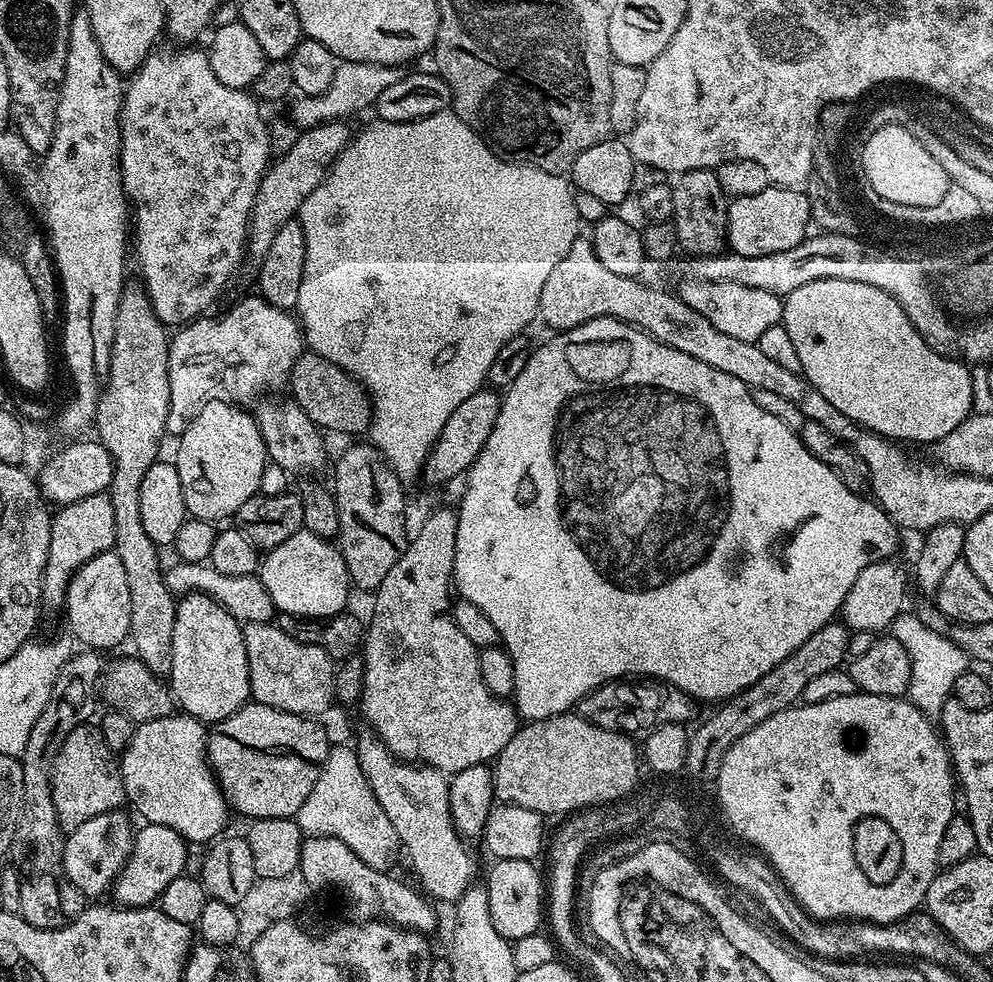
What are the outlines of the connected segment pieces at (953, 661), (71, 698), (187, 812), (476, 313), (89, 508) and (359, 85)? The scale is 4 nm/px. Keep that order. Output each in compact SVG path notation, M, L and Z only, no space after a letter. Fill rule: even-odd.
M905 610L898 618L894 618L890 634L902 642L906 654L910 654L912 678L906 698L915 708L922 710L924 716L939 717L942 706L952 696L954 682L958 682L960 675L969 671L970 657L949 640L945 633L930 630L930 626L926 626L923 619L919 615L916 617L911 610Z
M80 650L64 663L50 690L50 698L46 698L46 706L42 706L42 714L38 714L38 722L34 722L30 738L26 738L24 751L18 757L22 766L22 810L14 841L14 856L16 852L20 859L18 871L22 890L18 915L30 922L30 926L46 930L66 926L86 907L86 897L64 876L66 833L58 822L58 810L54 810L52 771L54 758L58 758L62 742L70 738L70 730L85 723L96 708L96 700L98 704L98 689L106 667L106 660L100 656L103 655L96 650Z
M173 714L137 723L134 738L119 753L118 763L127 803L136 807L141 821L170 826L192 846L207 845L225 831L230 805L208 763L205 721Z
M451 110L439 112L435 118L418 118L410 122L386 122L379 118L373 119L373 121L373 124L366 125L361 132L357 131L353 135L348 145L342 150L340 157L332 164L332 169L328 171L328 175L324 177L322 183L314 190L314 194L310 194L310 198L306 198L306 202L302 202L298 219L302 226L302 234L305 235L304 273L302 274L302 286L298 286L298 302L296 303L294 312L300 321L301 328L304 329L305 345L322 358L334 362L334 366L346 370L352 379L364 385L364 391L367 392L368 398L372 402L372 423L366 429L367 439L380 449L381 454L384 455L384 459L396 471L401 481L409 482L408 480L421 475L424 464L428 460L430 450L438 442L438 434L442 434L442 426L446 426L450 414L454 414L454 410L458 410L459 404L466 402L466 398L470 398L470 394L474 394L479 388L485 387L490 366L494 362L494 358L498 358L502 346L506 346L506 342L510 342L510 338L521 335L525 331L524 327L532 319L534 321L537 319L540 311L540 299L542 298L542 286L546 282L546 278L550 278L554 266L558 266L558 262L562 262L562 258L566 258L566 250L570 250L572 243L581 235L580 228L582 229L582 221L578 214L578 206L576 205L576 192L573 185L563 175L547 172L546 170L538 170L533 164L513 162L511 159L497 154L491 144L486 143L470 126L466 126L466 122L462 122L462 118L458 118L456 113Z
M107 492L90 494L90 498L82 498L73 504L63 505L60 513L52 516L50 530L50 550L46 554L46 566L42 578L43 607L63 609L64 600L68 596L68 587L74 574L90 558L103 552L115 549L114 542L114 502L110 502Z
M353 60L337 63L333 84L323 94L293 99L290 118L302 130L325 124L331 120L347 121L348 116L356 116L359 112L366 111L367 108L369 111L375 105L378 94L382 94L382 90L387 90L389 86L394 86L394 82L398 82L401 75L401 69L391 64L354 62Z

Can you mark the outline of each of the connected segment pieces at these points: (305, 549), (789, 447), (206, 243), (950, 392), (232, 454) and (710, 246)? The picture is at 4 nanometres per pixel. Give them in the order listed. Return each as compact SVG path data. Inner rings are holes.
M301 530L278 546L267 549L258 569L260 581L270 590L277 613L288 618L323 618L337 616L348 605L350 581L346 562L332 540Z
M609 316L594 318L582 326L557 331L541 348L540 345L533 347L526 366L522 366L522 374L518 374L518 378L514 378L512 385L503 393L498 410L498 422L494 422L494 430L490 430L490 438L486 438L486 446L482 446L478 458L468 467L466 479L463 481L465 482L464 497L461 498L460 504L458 503L458 542L454 550L454 570L452 571L452 583L459 599L474 602L474 606L478 606L478 610L482 610L482 614L486 614L486 618L494 622L502 646L514 662L514 686L516 687L514 703L516 711L525 721L563 716L569 710L575 709L586 694L601 688L610 680L621 678L651 678L653 681L670 684L682 690L686 695L691 696L693 701L723 702L746 690L746 686L754 686L754 682L758 682L762 674L770 674L770 670L774 670L778 662L790 658L790 654L794 654L794 650L798 650L798 646L802 646L802 642L806 642L810 634L822 630L822 626L833 623L850 586L854 586L854 578L858 578L858 574L862 574L862 570L866 570L866 566L870 566L875 560L895 557L898 529L881 510L879 504L871 499L863 500L858 493L851 492L844 485L843 478L830 465L823 464L796 435L797 433L790 426L786 426L786 422L778 422L774 414L766 414L766 410L762 410L762 406L754 402L752 389L747 384L738 382L738 378L726 374L726 370L706 366L706 362L698 362L698 358L690 358L690 354L682 354L682 350L674 350L674 346L666 346L658 342L649 332L643 332L624 320L615 320Z
M172 46L153 51L147 56L144 64L137 72L131 73L124 90L124 105L120 111L120 177L124 183L124 194L130 205L130 244L136 248L136 264L140 267L140 276L144 279L143 291L152 303L157 319L165 326L183 326L207 313L208 308L220 296L220 291L232 280L235 272L241 271L246 255L248 242L248 219L254 206L254 198L258 194L258 186L267 172L273 159L270 150L268 130L269 121L264 121L260 113L261 101L251 91L242 88L231 88L218 82L214 70L210 70L207 51L196 49L196 46Z
M826 278L798 286L798 290L783 297L783 301L782 323L794 342L804 379L830 402L830 406L842 410L846 418L861 428L887 436L893 442L913 440L916 444L932 446L973 415L969 365L930 350L930 346L922 342L922 334L910 326L906 310L902 310L886 290L866 286L866 282Z
M211 400L206 402L206 406L202 406L202 410L198 410L196 417L188 423L186 430L179 433L178 440L180 445L176 448L176 457L174 463L178 470L178 478L182 478L182 494L184 495L184 511L191 519L194 520L210 520L213 522L224 522L227 518L235 517L238 506L242 506L242 502L246 502L250 497L257 495L260 490L260 483L262 482L262 470L265 464L269 463L268 451L262 442L262 434L260 428L256 424L255 415L251 411L245 410L241 405L231 404L228 400Z
M695 168L679 173L670 184L673 194L673 214L670 223L676 229L676 243L693 257L714 256L726 248L728 204L715 171Z

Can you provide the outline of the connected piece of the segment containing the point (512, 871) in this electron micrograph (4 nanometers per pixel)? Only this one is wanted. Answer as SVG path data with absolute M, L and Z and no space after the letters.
M496 860L488 872L486 887L490 902L490 915L495 930L502 938L515 942L541 931L540 920L546 916L546 884L540 881L540 872L531 860Z

